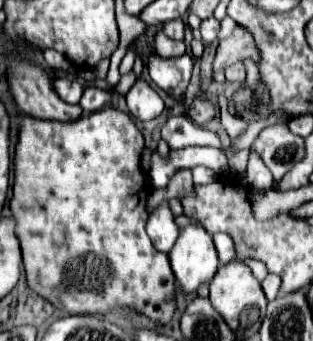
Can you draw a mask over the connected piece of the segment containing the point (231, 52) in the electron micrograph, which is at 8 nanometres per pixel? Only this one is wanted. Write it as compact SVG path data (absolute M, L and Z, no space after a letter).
M236 26L234 34L228 40L222 40L218 44L214 64L212 64L212 80L216 84L222 84L226 66L230 66L238 60L244 60L244 58L252 58L256 62L256 54L258 54L258 50L254 46L250 32L242 26Z

